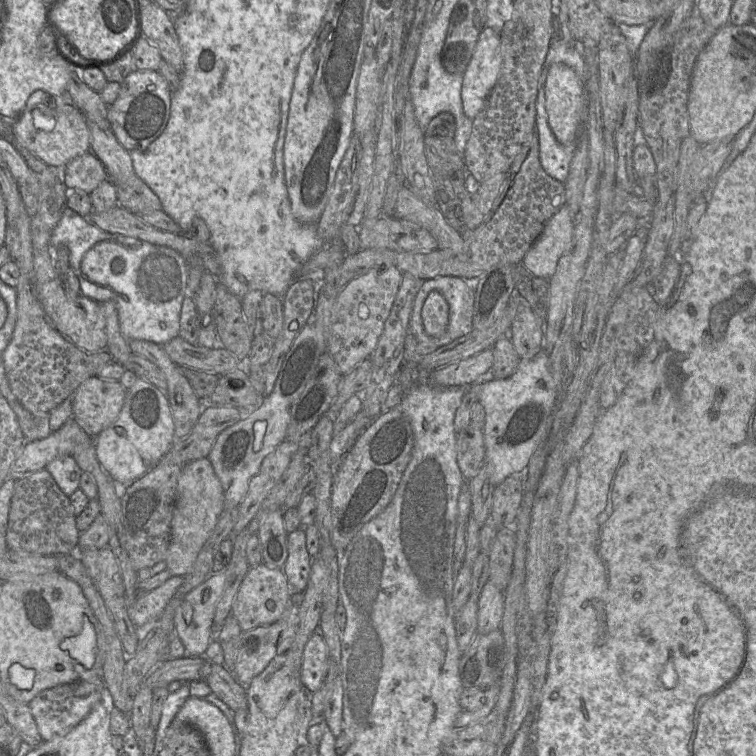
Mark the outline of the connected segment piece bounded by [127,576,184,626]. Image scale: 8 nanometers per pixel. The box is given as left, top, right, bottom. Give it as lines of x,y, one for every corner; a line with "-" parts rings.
171,576
161,586
146,593
141,593
127,609
131,622
135,626
142,626
150,621
157,620
183,580
184,577

